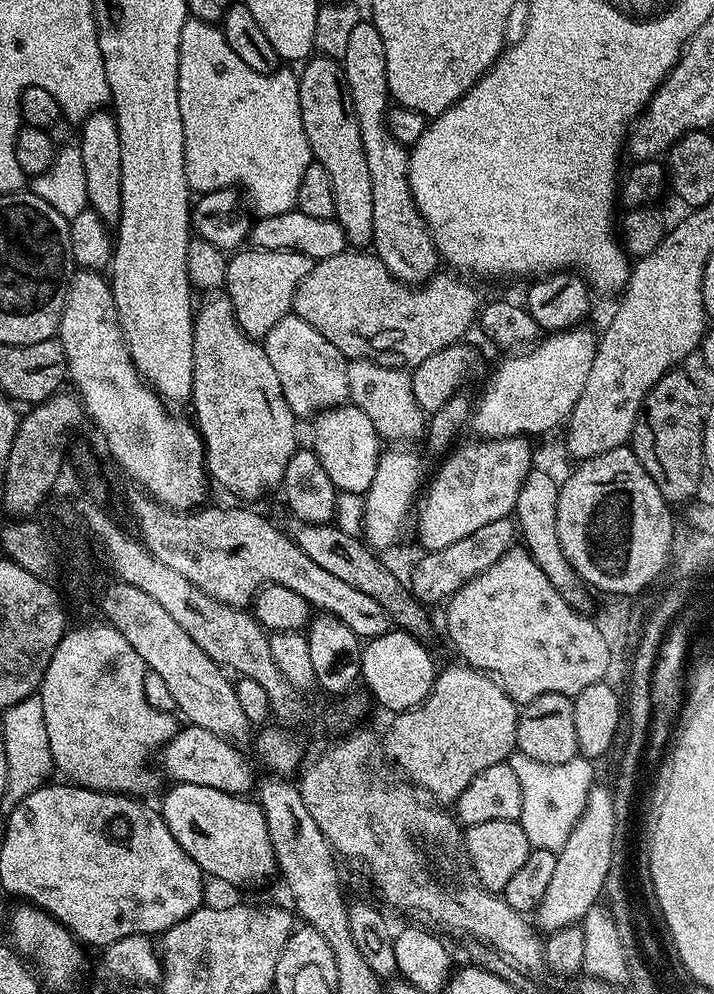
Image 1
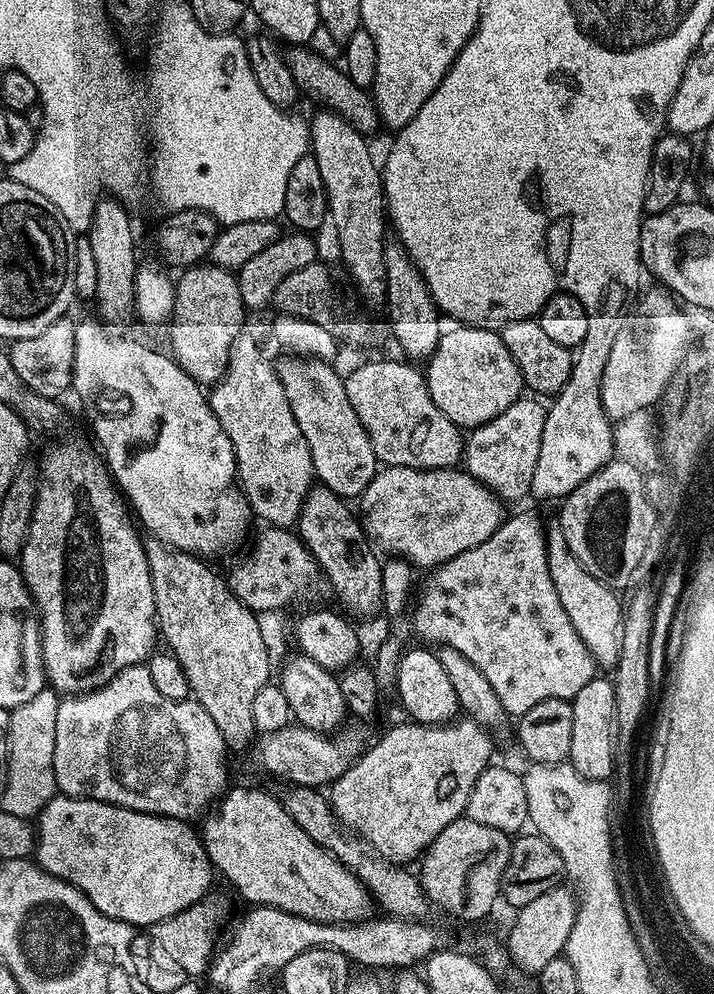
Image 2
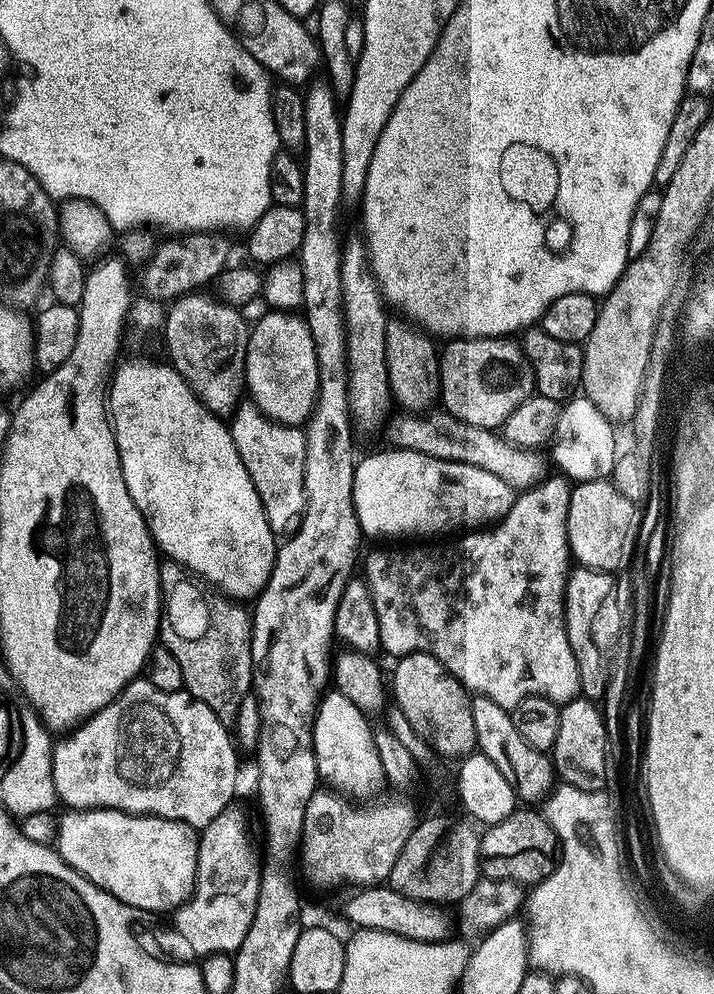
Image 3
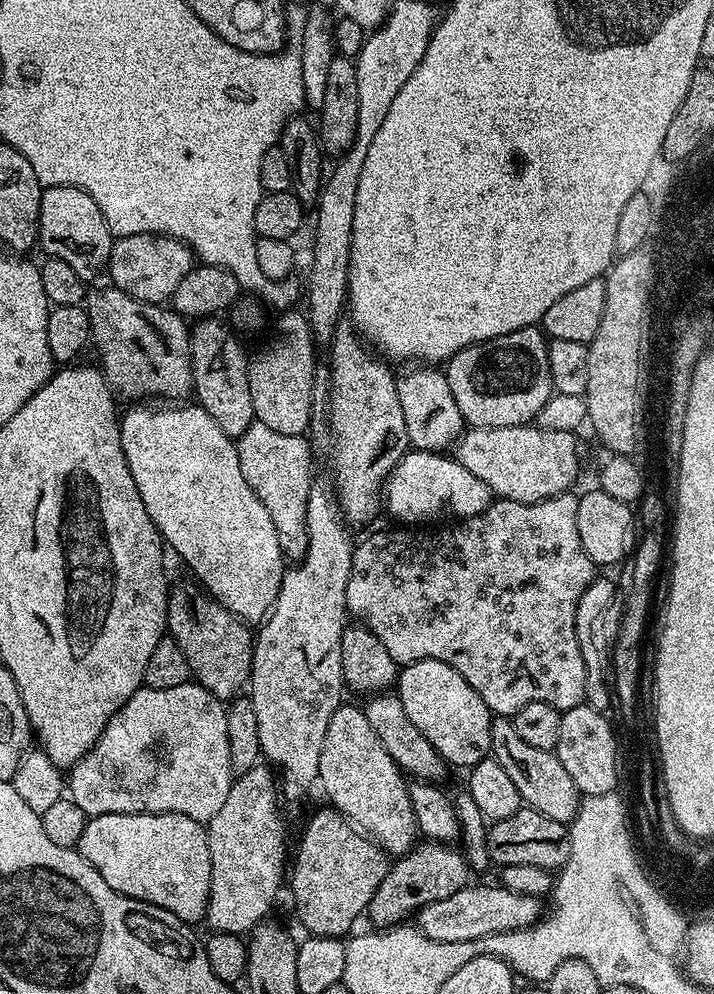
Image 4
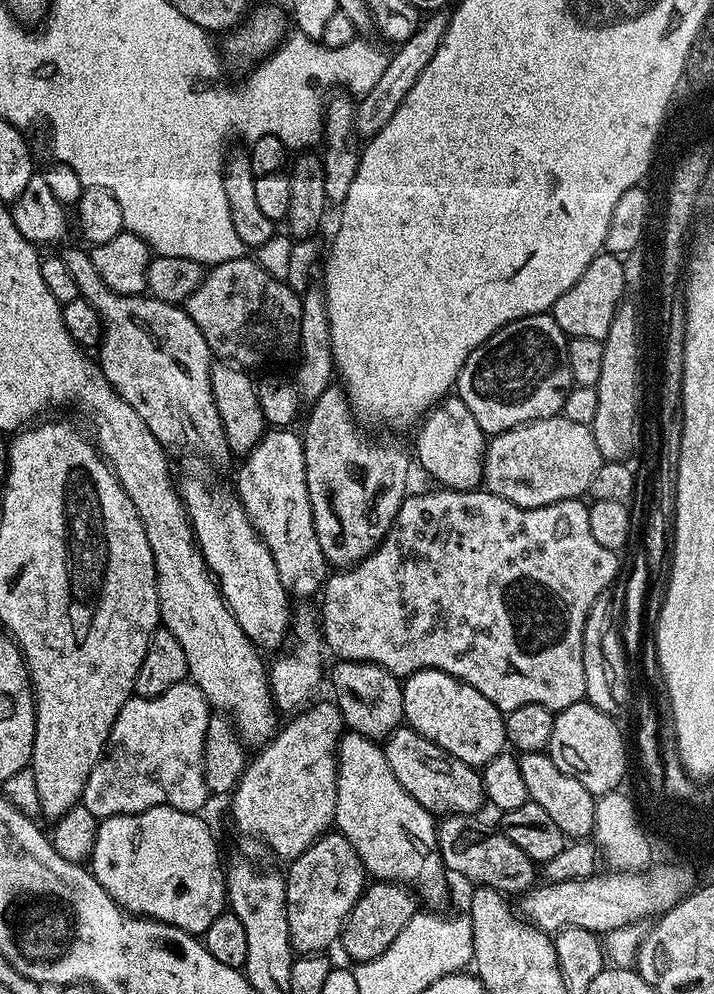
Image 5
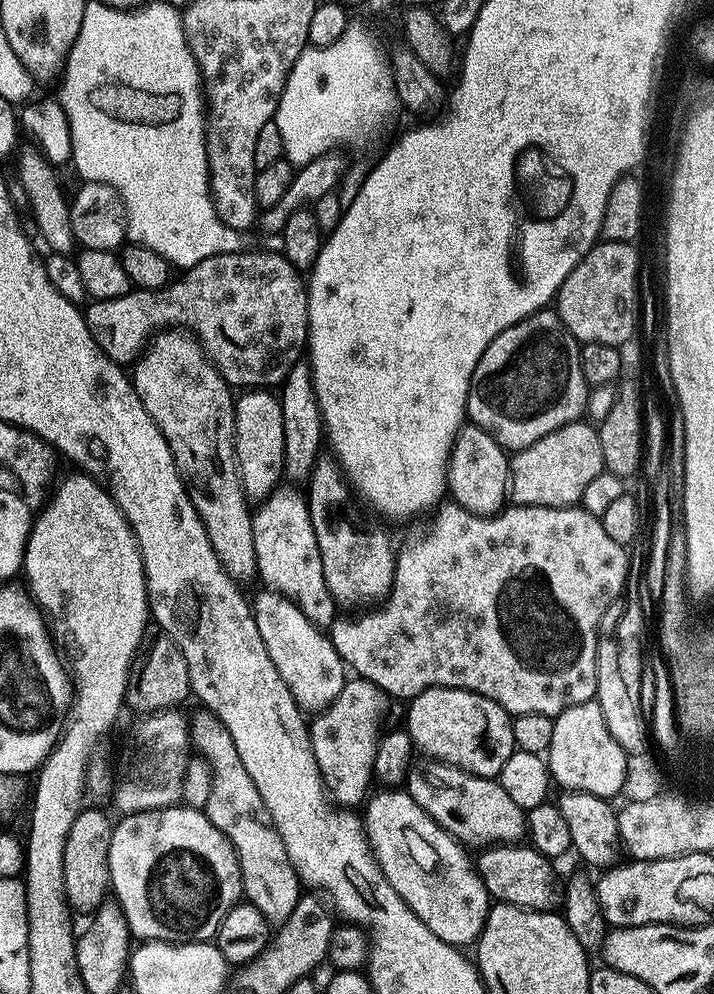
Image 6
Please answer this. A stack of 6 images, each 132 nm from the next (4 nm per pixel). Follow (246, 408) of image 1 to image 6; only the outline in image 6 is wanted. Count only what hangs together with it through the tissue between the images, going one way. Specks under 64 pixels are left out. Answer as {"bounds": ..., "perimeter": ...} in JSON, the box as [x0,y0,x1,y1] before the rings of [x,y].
{"bounds":[252,486,338,626],"perimeter":[[[277,486],[268,496],[259,501],[260,509],[257,507],[252,513],[252,525],[254,526],[254,554],[256,555],[256,570],[259,579],[264,579],[269,589],[280,592],[310,622],[321,626],[331,625],[338,615],[338,603],[327,589],[326,579],[322,568],[322,557],[319,554],[318,542],[315,541],[314,526],[311,525],[310,510],[305,493],[296,488],[284,488]]]}

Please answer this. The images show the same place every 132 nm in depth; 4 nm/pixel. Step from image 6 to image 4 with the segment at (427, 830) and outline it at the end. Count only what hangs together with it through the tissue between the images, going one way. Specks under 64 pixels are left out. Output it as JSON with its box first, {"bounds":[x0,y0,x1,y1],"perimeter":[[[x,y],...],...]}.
{"bounds":[318,703,418,858],"perimeter":[[[341,703],[334,710],[330,724],[326,726],[326,738],[322,742],[322,754],[318,758],[319,787],[324,787],[328,795],[327,803],[335,808],[349,824],[355,826],[365,836],[376,841],[389,857],[399,858],[410,851],[418,840],[418,829],[414,812],[408,797],[408,784],[400,767],[386,754],[386,746],[378,742],[378,734],[374,734],[370,722],[366,722],[363,707]]]}

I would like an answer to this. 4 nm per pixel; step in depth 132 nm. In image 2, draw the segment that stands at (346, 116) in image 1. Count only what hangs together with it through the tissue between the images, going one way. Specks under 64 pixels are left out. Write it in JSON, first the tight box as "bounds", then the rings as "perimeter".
{"bounds":[310,110,386,292],"perimeter":[[[323,110],[310,120],[310,152],[316,155],[315,171],[322,178],[324,189],[328,195],[327,215],[330,224],[336,227],[336,240],[340,243],[340,256],[352,275],[357,288],[364,292],[372,282],[379,283],[384,273],[384,224],[386,228],[386,201],[384,199],[384,182],[378,160],[372,157],[368,149],[365,133],[360,132],[347,118],[331,110]]]}

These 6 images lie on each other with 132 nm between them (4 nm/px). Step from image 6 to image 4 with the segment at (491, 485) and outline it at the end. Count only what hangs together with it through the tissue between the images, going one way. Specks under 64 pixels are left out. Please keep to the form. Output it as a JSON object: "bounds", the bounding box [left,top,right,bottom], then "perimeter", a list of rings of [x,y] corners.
{"bounds":[397,366,465,452],"perimeter":[[[424,366],[421,372],[412,372],[408,377],[397,379],[398,399],[406,420],[409,445],[422,452],[439,452],[451,449],[465,431],[462,410],[454,400],[447,375],[439,367]]]}

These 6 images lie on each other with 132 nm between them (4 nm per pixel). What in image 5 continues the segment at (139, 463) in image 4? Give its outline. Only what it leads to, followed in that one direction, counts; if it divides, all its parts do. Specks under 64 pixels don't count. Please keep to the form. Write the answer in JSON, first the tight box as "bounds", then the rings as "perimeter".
{"bounds":[179,480,294,649],"perimeter":[[[188,480],[179,485],[179,490],[192,523],[196,545],[216,577],[220,593],[238,626],[242,626],[257,648],[279,649],[289,639],[294,608],[288,605],[290,594],[282,586],[282,578],[278,578],[278,566],[274,566],[266,542],[257,534],[252,519],[245,514],[239,496],[231,487],[219,488],[204,480]]]}

